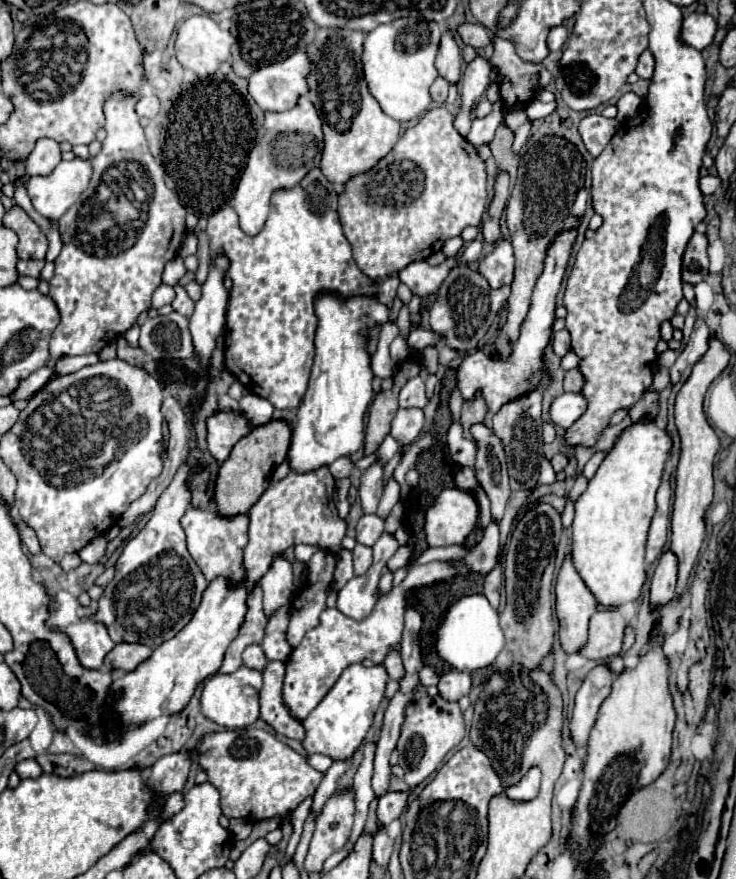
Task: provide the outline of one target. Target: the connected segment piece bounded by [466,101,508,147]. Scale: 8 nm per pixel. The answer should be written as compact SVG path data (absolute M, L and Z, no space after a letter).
M496 101L492 105L492 113L484 119L474 119L472 123L472 131L468 133L468 141L474 145L474 147L480 147L480 145L490 145L490 141L494 139L494 133L496 129L504 123L508 111L504 109L504 103L502 101Z

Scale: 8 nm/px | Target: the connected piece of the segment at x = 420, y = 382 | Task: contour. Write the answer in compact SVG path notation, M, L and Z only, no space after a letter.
M418 375L402 387L400 397L398 397L398 405L400 407L418 407L418 409L422 409L426 403L428 401L426 401L426 393L424 393L424 379Z

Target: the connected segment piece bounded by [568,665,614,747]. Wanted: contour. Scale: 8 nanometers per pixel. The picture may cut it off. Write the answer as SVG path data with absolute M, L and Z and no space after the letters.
M598 665L588 673L580 691L576 693L576 703L570 719L570 739L576 747L586 745L588 735L596 723L598 709L602 701L610 695L614 675L610 673L608 665Z

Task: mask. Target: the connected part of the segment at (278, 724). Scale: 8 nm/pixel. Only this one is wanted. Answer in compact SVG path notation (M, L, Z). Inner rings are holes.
M268 661L264 667L264 687L260 691L260 719L266 721L276 733L302 741L304 727L296 721L282 701L284 661Z

